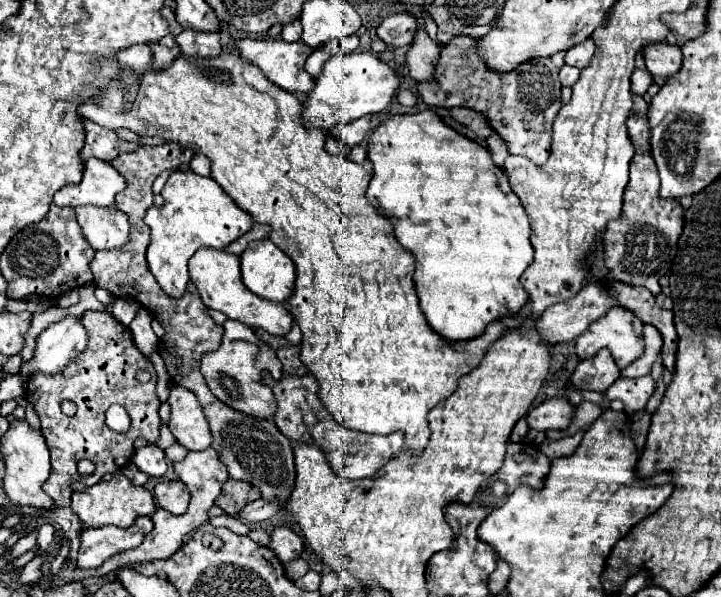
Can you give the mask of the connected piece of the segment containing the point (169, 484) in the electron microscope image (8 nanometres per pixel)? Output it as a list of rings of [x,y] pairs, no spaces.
[[[161,481],[153,489],[153,497],[157,507],[173,513],[183,515],[189,503],[189,491],[181,481]]]

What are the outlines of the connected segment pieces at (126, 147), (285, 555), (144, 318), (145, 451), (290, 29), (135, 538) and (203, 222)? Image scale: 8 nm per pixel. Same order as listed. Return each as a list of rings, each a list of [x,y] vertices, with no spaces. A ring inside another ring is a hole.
[[[83,119],[85,125],[85,147],[81,151],[81,159],[87,161],[89,157],[99,157],[103,161],[113,161],[119,153],[127,153],[127,151],[135,151],[139,145],[137,143],[129,143],[123,139],[117,139],[117,143],[113,145],[111,137],[115,137],[111,131],[99,131],[97,123],[91,123],[89,119]]]
[[[281,525],[281,527],[275,527],[271,531],[271,543],[269,543],[271,551],[275,551],[275,555],[287,563],[287,561],[293,561],[301,555],[303,551],[303,539],[289,527]]]
[[[139,309],[135,319],[131,321],[129,329],[133,333],[133,341],[135,345],[145,353],[145,355],[151,355],[153,351],[157,351],[157,345],[159,345],[159,339],[155,337],[153,329],[151,329],[151,313],[147,313],[147,309]]]
[[[145,445],[143,449],[137,449],[135,455],[131,457],[131,461],[137,465],[139,471],[143,471],[149,477],[163,477],[167,471],[167,463],[165,463],[165,455],[159,447],[155,445]]]
[[[299,21],[287,23],[287,25],[283,27],[281,39],[285,39],[285,41],[301,41],[301,23],[299,23]]]
[[[139,517],[127,529],[117,527],[99,527],[99,529],[83,529],[81,535],[81,551],[79,551],[79,567],[91,569],[107,561],[111,555],[137,547],[145,535],[153,531],[151,517]]]
[[[191,169],[173,171],[161,195],[165,197],[165,205],[161,209],[151,207],[145,215],[145,223],[151,229],[147,261],[161,289],[171,297],[181,297],[190,281],[187,261],[193,253],[201,247],[225,249],[231,241],[253,227],[253,219],[211,177],[197,175]]]

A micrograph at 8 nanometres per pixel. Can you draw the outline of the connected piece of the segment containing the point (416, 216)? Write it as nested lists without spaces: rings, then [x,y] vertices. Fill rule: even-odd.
[[[425,109],[421,113],[413,113],[413,115],[395,115],[387,121],[383,121],[375,133],[371,133],[369,143],[367,143],[367,157],[373,163],[373,179],[369,183],[367,189],[367,199],[371,201],[371,205],[377,211],[383,211],[383,215],[387,215],[391,219],[391,223],[395,225],[395,237],[399,239],[399,243],[403,243],[405,249],[409,249],[415,255],[415,289],[417,289],[417,297],[419,297],[419,307],[429,323],[429,327],[447,343],[457,343],[457,341],[471,341],[483,335],[487,323],[503,319],[503,317],[513,317],[521,311],[521,307],[527,303],[527,291],[521,285],[521,275],[525,271],[525,267],[531,265],[533,261],[533,247],[529,243],[529,235],[531,235],[531,223],[517,199],[517,195],[513,195],[511,187],[509,187],[509,179],[505,175],[505,171],[497,169],[491,161],[491,155],[485,147],[481,147],[479,143],[459,135],[457,131],[453,131],[451,127],[447,127],[431,109]]]

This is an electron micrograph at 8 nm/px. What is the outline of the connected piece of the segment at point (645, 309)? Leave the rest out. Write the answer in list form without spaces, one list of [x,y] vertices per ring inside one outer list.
[[[611,281],[611,285],[607,285],[607,287],[609,287],[611,295],[617,299],[619,307],[623,307],[623,309],[627,307],[643,323],[657,327],[657,331],[663,337],[663,349],[661,349],[663,365],[673,373],[675,371],[675,353],[677,353],[677,333],[675,333],[675,325],[673,325],[673,313],[659,307],[655,297],[643,287],[631,287],[631,285],[615,283],[615,281]]]

